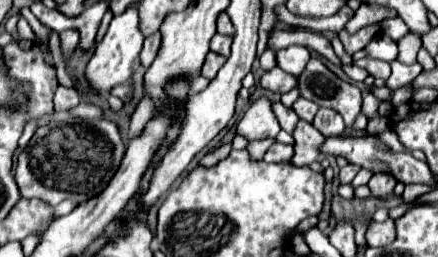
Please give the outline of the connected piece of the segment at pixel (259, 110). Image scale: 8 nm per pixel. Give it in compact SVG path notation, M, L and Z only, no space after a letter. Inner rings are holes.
M267 98L255 100L237 124L237 134L247 140L275 138L279 130L281 128L277 126L277 118L273 118L271 102Z

